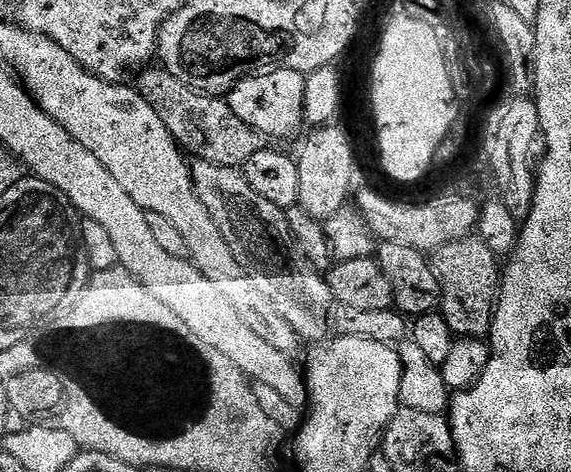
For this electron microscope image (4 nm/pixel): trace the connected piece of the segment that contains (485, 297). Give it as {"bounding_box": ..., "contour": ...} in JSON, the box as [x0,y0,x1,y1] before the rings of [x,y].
{"bounding_box":[432,237,500,339],"contour":[[[477,237],[452,241],[433,252],[432,262],[442,281],[440,310],[455,336],[480,339],[489,336],[500,294],[500,259]]]}

